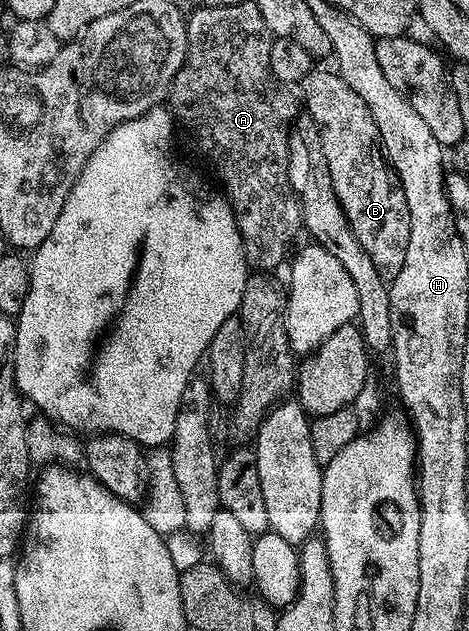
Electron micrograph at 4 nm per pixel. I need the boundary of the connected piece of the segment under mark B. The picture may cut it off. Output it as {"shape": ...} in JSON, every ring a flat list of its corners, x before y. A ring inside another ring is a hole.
{"shape":[[311,70,307,73,300,83,301,99,305,111,318,128,324,162,328,162,328,174,332,178,336,198,360,246,364,246,381,276,393,278,400,274,404,254,408,251,410,219,404,190,398,185,398,177,386,163,386,157,376,150,378,131,372,122,372,114,368,114,368,106,360,102,360,98,338,77,337,71,329,71]]}

